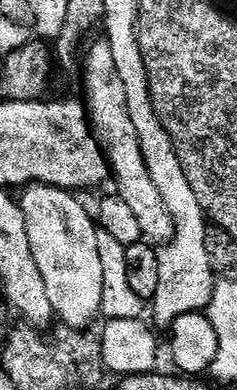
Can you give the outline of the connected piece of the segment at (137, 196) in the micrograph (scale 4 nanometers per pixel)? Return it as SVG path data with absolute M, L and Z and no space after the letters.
M98 38L91 44L83 52L83 103L89 113L89 123L97 142L104 151L105 159L109 161L112 183L117 183L116 195L121 196L131 213L135 214L141 235L146 241L157 246L168 244L175 234L175 222L159 195L155 182L151 182L151 174L147 174L147 162L143 162L143 150L139 150L139 134L135 134L131 114L127 114L127 93L123 91L119 70L115 70L115 57L111 54L111 46L104 38Z

